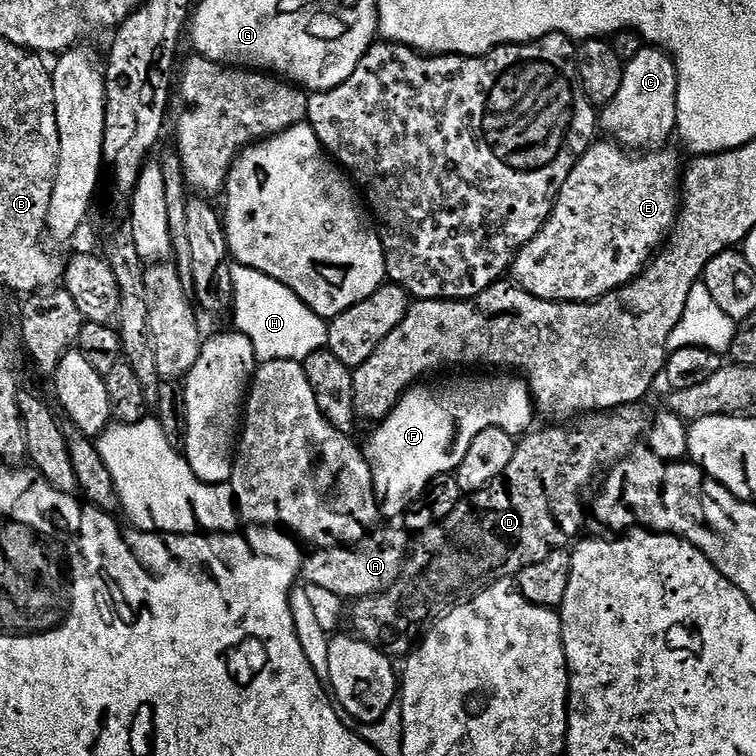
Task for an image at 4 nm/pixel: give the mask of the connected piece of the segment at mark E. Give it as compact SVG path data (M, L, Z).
M601 142L593 143L592 147L584 151L583 158L576 163L574 170L570 170L570 174L558 194L556 205L552 207L550 218L542 226L542 230L538 235L536 235L527 246L516 253L512 261L510 269L511 279L515 281L522 290L529 292L531 296L537 296L542 300L563 300L566 304L583 304L589 300L598 300L601 296L610 295L612 292L615 292L617 288L630 283L640 275L649 261L661 251L660 243L663 242L664 235L671 230L672 224L674 228L674 225L677 223L682 199L681 193L678 191L682 184L682 163L680 164L679 154L676 152L668 152L669 150L648 150L641 155L644 157L639 160L639 158L636 157L639 155L625 150L615 142L607 142L608 144L600 143Z

